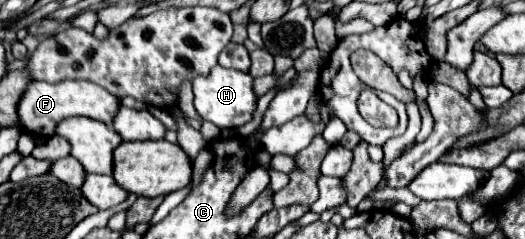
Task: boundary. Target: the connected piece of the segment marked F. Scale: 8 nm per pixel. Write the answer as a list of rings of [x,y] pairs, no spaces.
[[[64,80],[60,84],[48,82],[32,82],[28,92],[24,92],[24,100],[20,100],[20,122],[30,134],[38,138],[50,138],[56,134],[56,126],[70,116],[88,116],[112,126],[116,114],[120,110],[120,98],[100,88],[98,84],[84,80]]]

